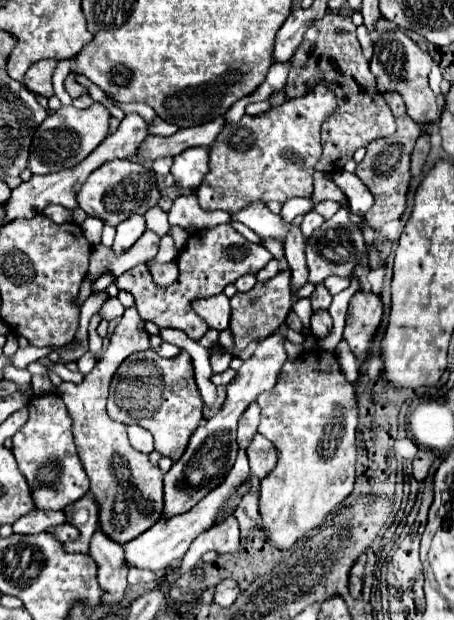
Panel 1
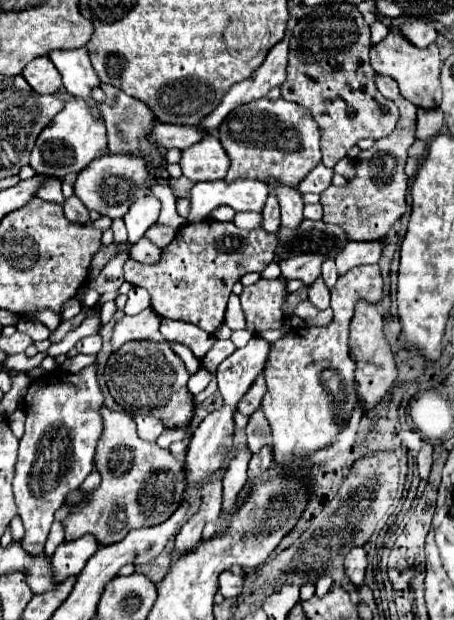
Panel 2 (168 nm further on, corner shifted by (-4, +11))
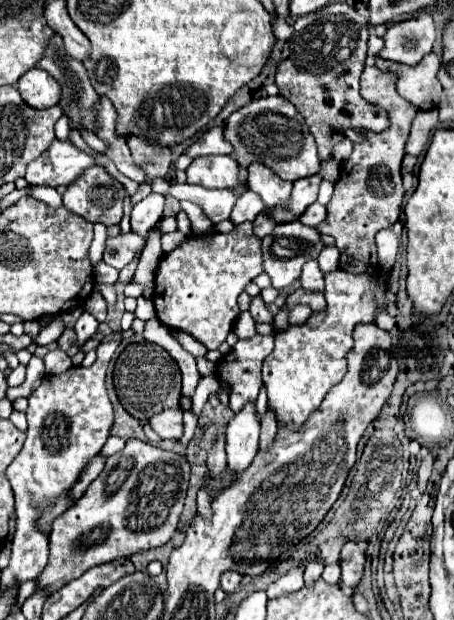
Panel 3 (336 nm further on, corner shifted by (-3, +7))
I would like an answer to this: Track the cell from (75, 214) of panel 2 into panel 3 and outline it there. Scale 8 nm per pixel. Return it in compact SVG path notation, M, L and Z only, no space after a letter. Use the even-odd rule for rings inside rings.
M32 187L32 189L28 189L28 195L38 201L42 199L46 205L62 207L62 197L58 195L58 191L54 187Z

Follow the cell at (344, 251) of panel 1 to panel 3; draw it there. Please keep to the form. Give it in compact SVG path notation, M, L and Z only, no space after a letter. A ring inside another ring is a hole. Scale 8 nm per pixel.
M298 219L292 223L278 225L270 235L262 239L262 265L264 265L264 273L268 273L272 281L272 287L284 289L292 285L300 277L302 265L310 259L318 259L318 253L322 251L322 247L324 243L320 241L320 233L314 227L302 225Z

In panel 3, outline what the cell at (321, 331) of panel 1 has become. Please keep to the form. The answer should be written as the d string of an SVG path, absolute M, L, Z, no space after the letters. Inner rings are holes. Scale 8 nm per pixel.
M308 261L302 267L302 275L300 275L300 283L306 291L316 291L316 289L324 289L324 275L318 269L318 261Z

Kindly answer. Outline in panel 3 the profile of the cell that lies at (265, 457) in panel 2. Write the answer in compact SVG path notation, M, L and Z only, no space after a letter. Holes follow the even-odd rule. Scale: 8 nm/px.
M266 409L266 413L262 415L262 433L260 433L260 449L268 449L274 441L274 435L278 431L278 421L274 421L274 413L270 413L270 409Z

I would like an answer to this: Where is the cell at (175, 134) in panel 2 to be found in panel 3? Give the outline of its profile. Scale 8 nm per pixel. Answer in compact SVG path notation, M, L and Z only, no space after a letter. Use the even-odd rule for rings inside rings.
M212 127L210 131L202 133L186 151L188 157L202 157L202 155L224 155L232 153L232 145L224 139L224 129L222 127Z

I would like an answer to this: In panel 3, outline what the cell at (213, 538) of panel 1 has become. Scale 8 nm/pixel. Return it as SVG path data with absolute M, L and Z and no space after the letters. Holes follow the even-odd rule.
M250 403L246 409L238 411L226 427L226 453L228 453L228 471L238 473L246 469L258 453L260 437L260 417L256 405Z

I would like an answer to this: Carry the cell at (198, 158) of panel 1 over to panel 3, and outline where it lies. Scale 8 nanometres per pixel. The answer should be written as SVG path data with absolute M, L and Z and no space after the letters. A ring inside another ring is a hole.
M206 155L188 167L188 183L206 189L246 189L246 179L234 155Z

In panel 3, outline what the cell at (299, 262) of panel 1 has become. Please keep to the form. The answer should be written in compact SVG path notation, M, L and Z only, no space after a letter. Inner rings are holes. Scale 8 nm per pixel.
M256 161L246 171L248 171L250 191L258 193L266 207L276 207L276 205L286 207L288 205L288 197L292 191L290 181L282 181L278 175L272 175L272 169Z

